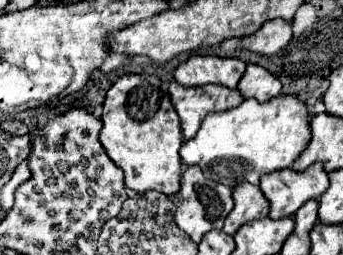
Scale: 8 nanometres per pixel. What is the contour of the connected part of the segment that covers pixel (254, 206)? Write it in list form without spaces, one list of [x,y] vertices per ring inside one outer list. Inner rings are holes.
[[[240,183],[232,191],[234,191],[234,209],[230,211],[222,227],[222,231],[228,235],[234,235],[244,223],[268,215],[268,199],[264,197],[258,185]]]

